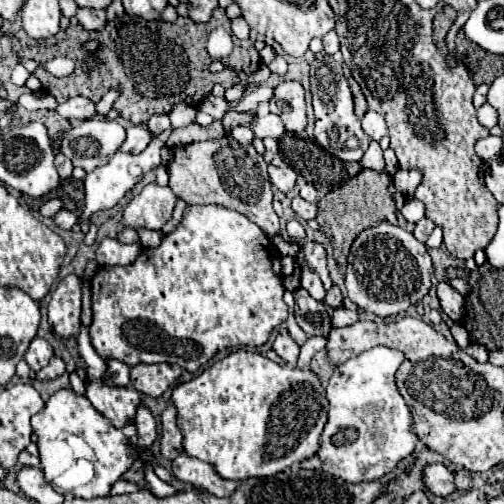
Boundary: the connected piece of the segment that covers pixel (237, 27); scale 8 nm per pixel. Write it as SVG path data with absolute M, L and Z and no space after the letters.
M235 18L235 20L231 22L231 30L233 30L233 34L235 34L237 38L241 38L241 40L249 38L249 26L247 26L245 18Z

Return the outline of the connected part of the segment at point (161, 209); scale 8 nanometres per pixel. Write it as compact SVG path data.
M157 182L147 184L139 196L135 196L123 210L121 224L125 228L147 228L161 230L171 218L177 196L169 186L159 186Z

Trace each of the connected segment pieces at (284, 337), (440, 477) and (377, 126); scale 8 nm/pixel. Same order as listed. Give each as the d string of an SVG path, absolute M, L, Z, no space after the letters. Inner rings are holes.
M279 332L275 342L273 342L273 350L289 364L295 366L297 364L297 356L299 356L299 346L295 344L295 340L287 334L287 332Z
M429 464L423 468L423 484L429 488L431 494L445 498L455 492L453 472L449 472L443 464Z
M367 110L363 116L363 132L367 136L371 136L371 140L381 140L387 134L387 126L385 126L385 118L373 110Z

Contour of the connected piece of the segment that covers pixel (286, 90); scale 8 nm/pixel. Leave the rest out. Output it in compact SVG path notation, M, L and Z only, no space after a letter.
M289 80L281 82L275 88L275 96L269 102L271 112L277 114L287 132L303 132L307 126L307 110L305 110L305 92L301 82Z

